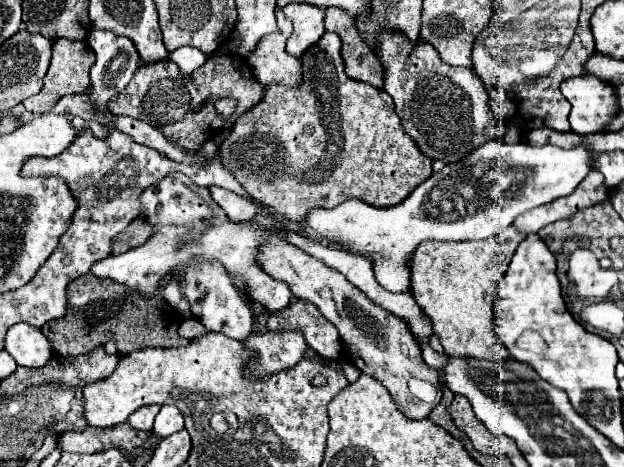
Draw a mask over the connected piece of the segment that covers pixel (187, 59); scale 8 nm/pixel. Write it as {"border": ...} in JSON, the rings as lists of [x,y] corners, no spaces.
{"border":[[[180,48],[180,50],[174,50],[168,54],[168,60],[170,62],[176,62],[180,66],[180,72],[184,78],[190,78],[194,70],[198,70],[206,60],[208,56],[198,52],[196,48]]]}

